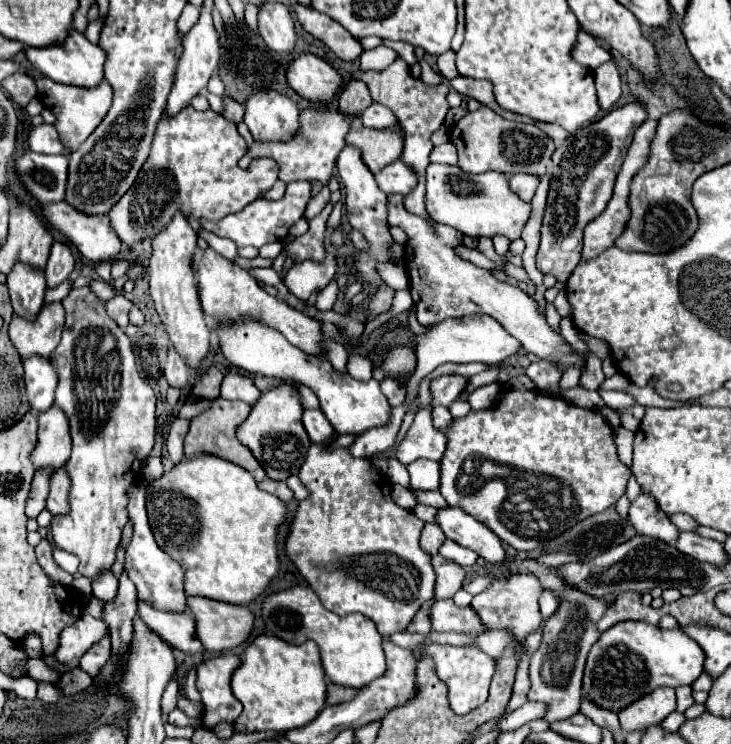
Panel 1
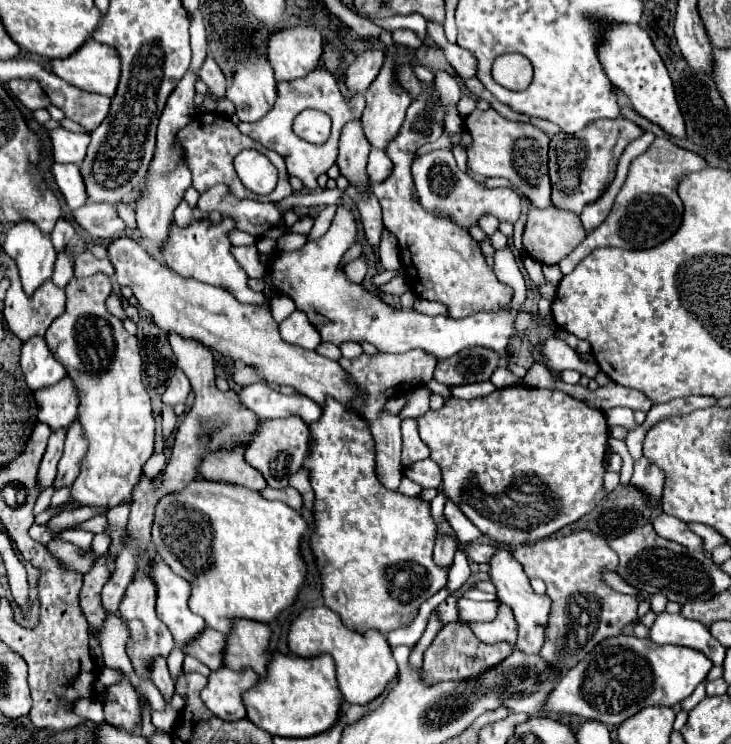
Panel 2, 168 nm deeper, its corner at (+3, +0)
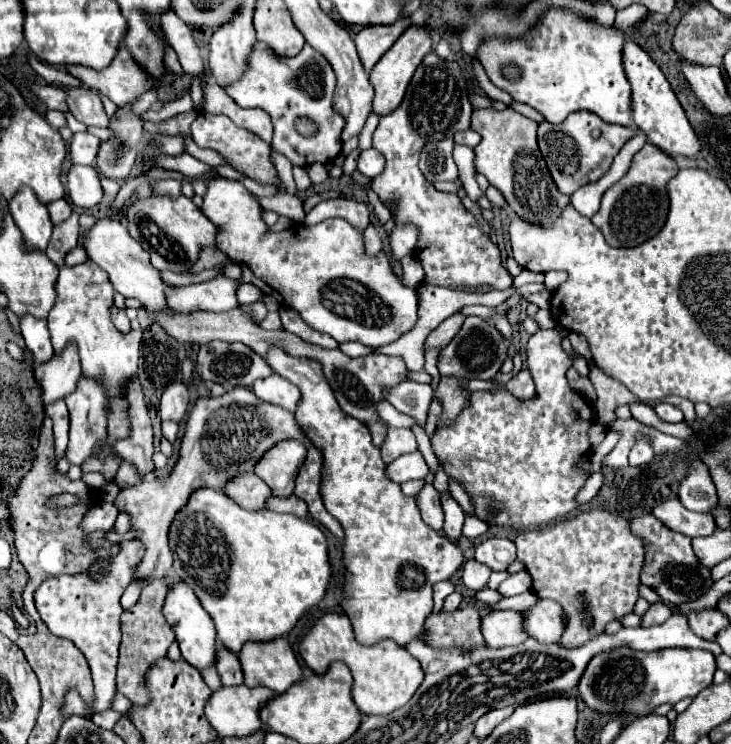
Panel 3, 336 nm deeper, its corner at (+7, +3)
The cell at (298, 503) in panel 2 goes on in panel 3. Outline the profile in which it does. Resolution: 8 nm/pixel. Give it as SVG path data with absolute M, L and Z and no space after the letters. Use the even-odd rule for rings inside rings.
M271 495L269 501L267 501L267 509L277 511L277 513L293 513L293 515L297 515L297 517L305 517L305 515L307 515L307 505L305 505L305 501L301 501L301 499L295 497L295 495L289 495L289 497Z

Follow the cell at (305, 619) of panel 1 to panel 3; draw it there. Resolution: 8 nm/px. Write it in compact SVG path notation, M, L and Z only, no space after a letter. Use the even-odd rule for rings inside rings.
M325 613L315 621L315 625L299 643L299 655L315 673L325 673L333 659L345 661L353 675L353 701L363 715L387 715L403 707L423 681L419 661L401 645L389 639L375 645L357 643L349 619L339 613Z

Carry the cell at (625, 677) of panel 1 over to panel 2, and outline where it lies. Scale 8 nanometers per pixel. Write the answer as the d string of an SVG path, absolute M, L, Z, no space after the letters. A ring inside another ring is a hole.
M621 634L597 644L589 656L561 678L557 690L549 696L549 704L545 704L545 712L579 714L617 726L647 706L675 706L683 702L707 678L711 668L711 660L693 648L659 646L651 640Z

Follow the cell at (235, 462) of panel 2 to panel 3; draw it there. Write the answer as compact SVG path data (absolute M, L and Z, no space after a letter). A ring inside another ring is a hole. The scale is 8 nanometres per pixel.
M255 473L237 475L223 491L245 509L263 509L265 499L271 495L271 489Z

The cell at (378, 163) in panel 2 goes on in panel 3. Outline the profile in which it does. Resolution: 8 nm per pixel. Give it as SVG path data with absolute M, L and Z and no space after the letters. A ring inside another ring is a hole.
M367 149L367 151L363 151L361 155L359 155L359 159L357 159L357 169L363 173L363 175L367 175L367 177L375 177L375 175L379 175L381 171L383 171L383 167L385 167L385 157L379 153L379 151L375 151L375 149Z

